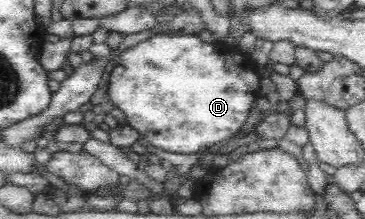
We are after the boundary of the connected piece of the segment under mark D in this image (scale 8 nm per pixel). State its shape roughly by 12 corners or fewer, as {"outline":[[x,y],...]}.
{"outline":[[155,35],[106,95],[152,146],[196,154],[246,124],[238,47]]}

